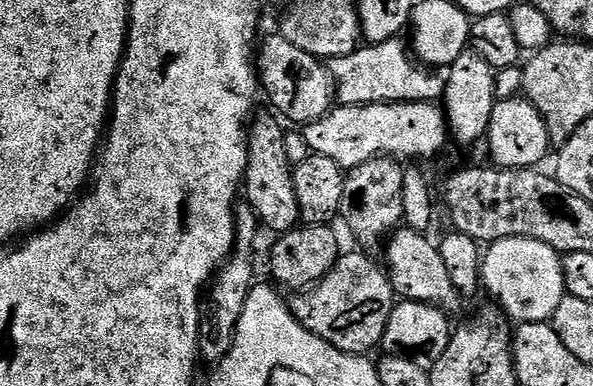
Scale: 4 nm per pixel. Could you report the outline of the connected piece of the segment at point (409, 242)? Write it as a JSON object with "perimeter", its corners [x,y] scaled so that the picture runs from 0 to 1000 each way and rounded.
{"perimeter":[[[688,585],[671,588],[654,614],[648,681],[653,687],[656,728],[676,777],[734,788],[745,808],[766,813],[764,808],[776,803],[781,772],[767,751],[767,741],[761,741],[761,715],[754,710],[754,689],[747,689],[742,640],[732,624],[728,632],[720,614],[717,601],[703,601]]]}

